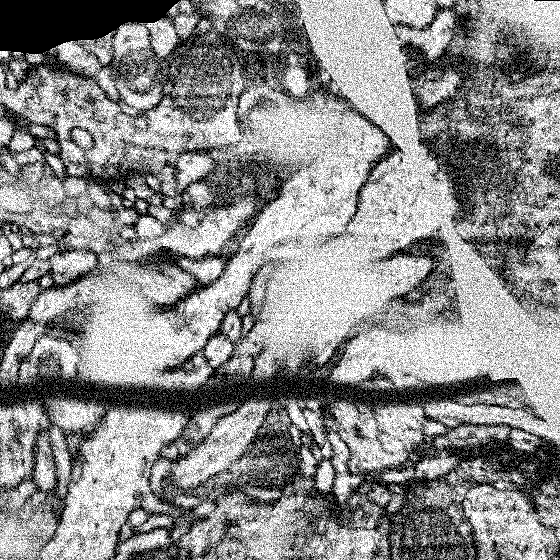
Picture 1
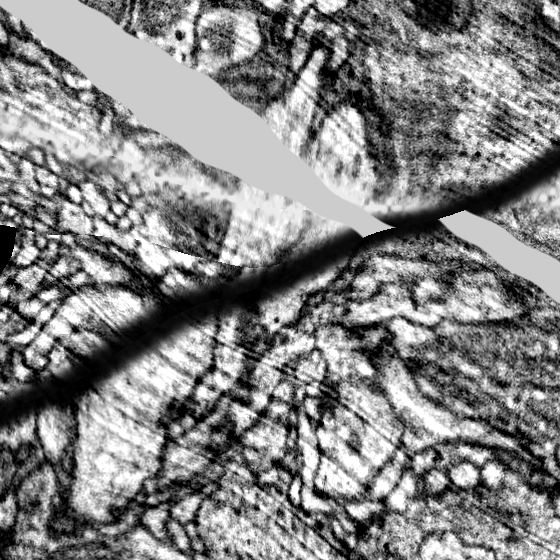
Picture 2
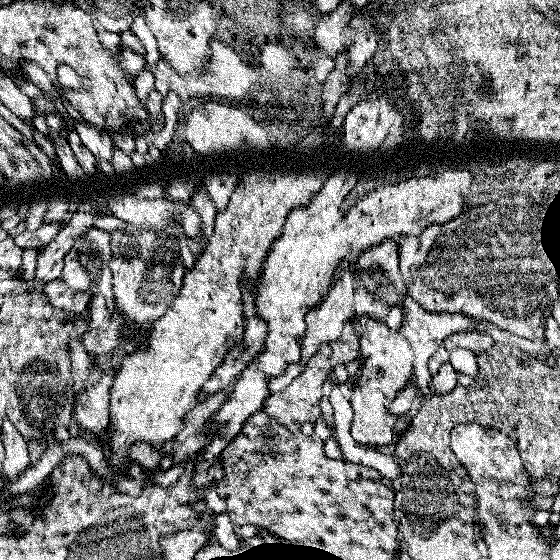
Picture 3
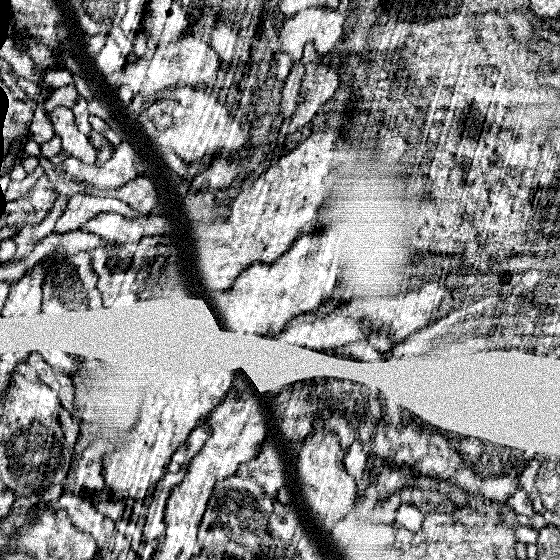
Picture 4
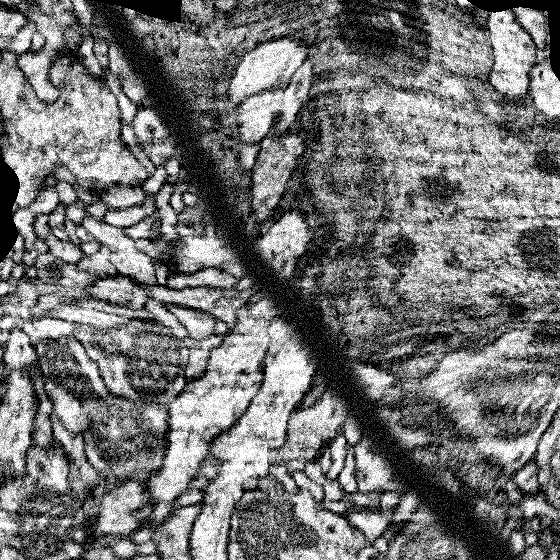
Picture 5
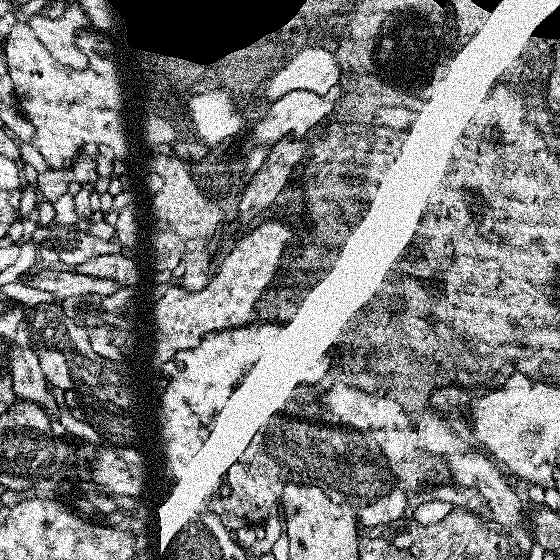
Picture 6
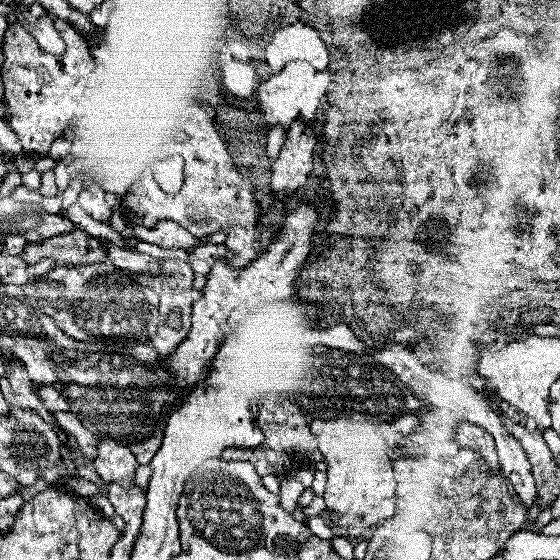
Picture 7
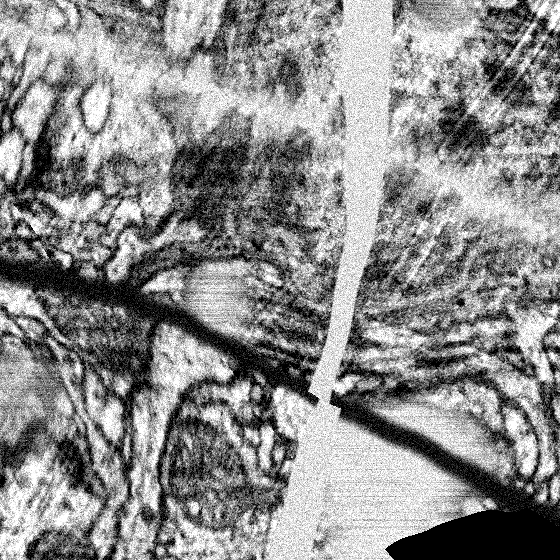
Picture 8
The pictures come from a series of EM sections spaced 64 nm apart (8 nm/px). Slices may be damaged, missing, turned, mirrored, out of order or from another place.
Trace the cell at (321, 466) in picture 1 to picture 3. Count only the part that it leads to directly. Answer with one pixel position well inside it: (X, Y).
(331, 448)

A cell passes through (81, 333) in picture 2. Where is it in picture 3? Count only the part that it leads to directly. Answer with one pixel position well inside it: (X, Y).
(86, 265)

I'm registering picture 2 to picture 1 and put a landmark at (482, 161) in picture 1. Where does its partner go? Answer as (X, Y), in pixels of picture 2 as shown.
(416, 114)

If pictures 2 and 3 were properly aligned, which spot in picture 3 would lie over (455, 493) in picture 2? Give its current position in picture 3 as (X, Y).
(466, 385)

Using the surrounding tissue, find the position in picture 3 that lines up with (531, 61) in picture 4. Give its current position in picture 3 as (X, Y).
(545, 28)

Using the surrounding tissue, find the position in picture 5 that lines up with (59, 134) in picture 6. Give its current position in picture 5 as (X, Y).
(31, 176)

